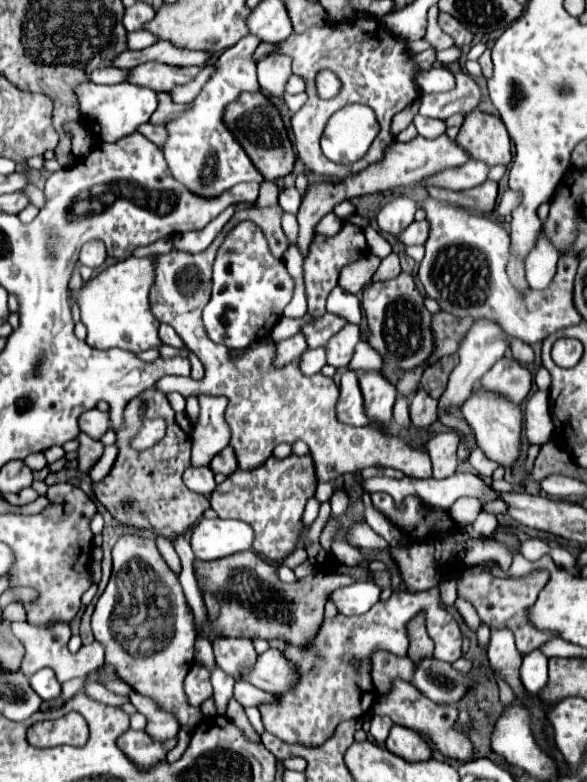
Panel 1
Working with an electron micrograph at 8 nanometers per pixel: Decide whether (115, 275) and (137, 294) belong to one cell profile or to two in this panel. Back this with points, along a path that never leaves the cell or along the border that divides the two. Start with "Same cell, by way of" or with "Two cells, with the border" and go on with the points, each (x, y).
Same cell, by way of (126, 288), (136, 295)

